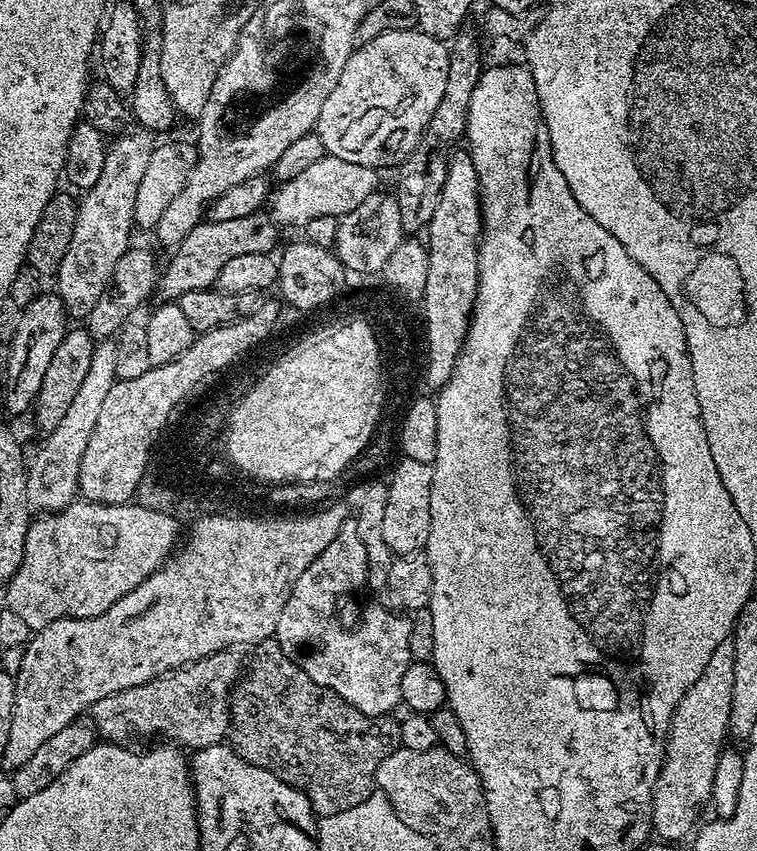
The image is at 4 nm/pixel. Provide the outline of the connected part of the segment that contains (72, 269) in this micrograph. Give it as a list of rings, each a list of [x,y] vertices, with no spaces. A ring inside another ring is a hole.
[[[132,126],[121,131],[107,145],[102,174],[92,188],[83,193],[76,210],[74,234],[70,238],[70,250],[62,258],[62,266],[54,273],[55,295],[64,303],[69,317],[83,317],[102,298],[112,283],[112,275],[133,243],[132,230],[135,218],[135,199],[139,183],[145,176],[146,166],[154,147],[151,131],[141,126]],[[84,197],[84,200],[83,200]],[[132,240],[132,241],[131,241]]]

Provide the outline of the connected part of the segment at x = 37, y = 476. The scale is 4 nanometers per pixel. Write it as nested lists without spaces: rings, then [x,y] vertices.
[[[97,343],[94,350],[94,358],[90,358],[90,370],[86,373],[86,378],[82,381],[82,386],[78,389],[78,394],[74,397],[74,402],[66,410],[66,415],[62,417],[62,422],[58,422],[58,427],[43,437],[44,445],[36,452],[36,457],[31,457],[27,465],[28,477],[26,478],[26,494],[32,503],[33,509],[40,514],[51,514],[60,512],[68,504],[77,499],[80,491],[78,474],[82,466],[82,454],[86,454],[86,446],[90,442],[90,434],[94,434],[94,426],[98,423],[98,414],[102,410],[102,401],[106,399],[106,394],[110,394],[110,386],[116,384],[115,364],[118,362],[114,354],[115,343]]]

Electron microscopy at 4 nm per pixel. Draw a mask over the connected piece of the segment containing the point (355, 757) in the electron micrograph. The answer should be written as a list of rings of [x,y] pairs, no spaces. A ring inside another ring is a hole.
[[[275,638],[263,640],[260,644],[255,645],[251,649],[251,652],[252,661],[249,664],[247,661],[246,671],[233,684],[228,698],[228,723],[230,727],[228,729],[227,739],[230,741],[231,748],[243,760],[250,762],[250,766],[262,766],[262,770],[270,770],[270,774],[274,774],[274,778],[282,778],[282,782],[286,782],[290,786],[297,788],[298,791],[306,796],[310,802],[312,811],[316,813],[317,817],[323,818],[330,814],[342,814],[342,810],[351,810],[353,806],[358,806],[362,802],[366,802],[366,798],[370,798],[370,794],[374,791],[376,771],[382,762],[382,758],[394,754],[394,750],[400,747],[399,719],[393,718],[391,715],[371,716],[370,714],[362,714],[362,710],[350,706],[350,702],[346,702],[338,694],[334,694],[325,690],[322,686],[318,686],[318,682],[314,682],[314,678],[310,678],[310,674],[306,674],[306,670],[298,667],[284,653],[282,646]]]

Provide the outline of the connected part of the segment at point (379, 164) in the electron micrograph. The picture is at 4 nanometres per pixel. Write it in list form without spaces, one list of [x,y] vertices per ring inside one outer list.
[[[416,26],[380,33],[378,38],[357,47],[346,66],[342,66],[342,75],[334,90],[330,90],[326,102],[322,102],[322,114],[318,114],[314,131],[325,153],[342,158],[342,162],[358,162],[358,166],[370,166],[377,170],[399,168],[424,137],[438,102],[442,102],[448,73],[448,49],[445,41],[436,40]]]

